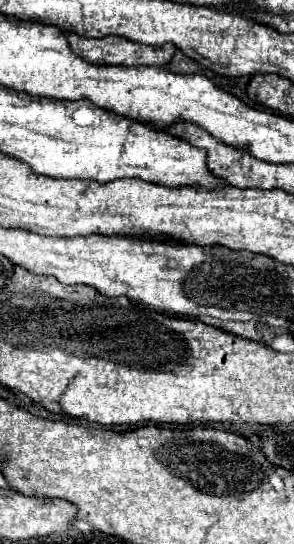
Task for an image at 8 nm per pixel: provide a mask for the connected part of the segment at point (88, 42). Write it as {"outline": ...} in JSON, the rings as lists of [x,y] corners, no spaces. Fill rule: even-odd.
{"outline":[[[70,32],[64,36],[76,56],[96,66],[166,66],[176,52],[172,44],[144,46],[122,36],[84,38]]]}

